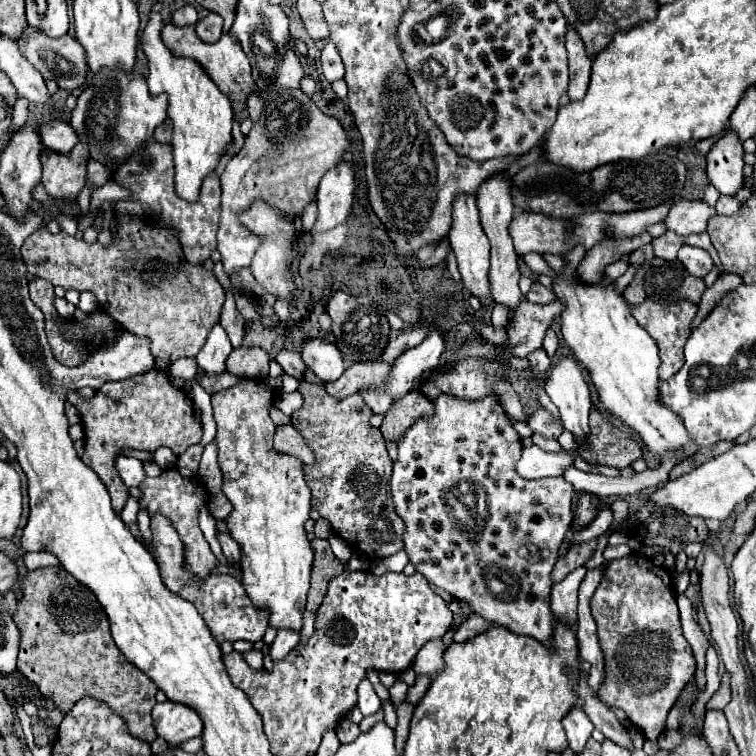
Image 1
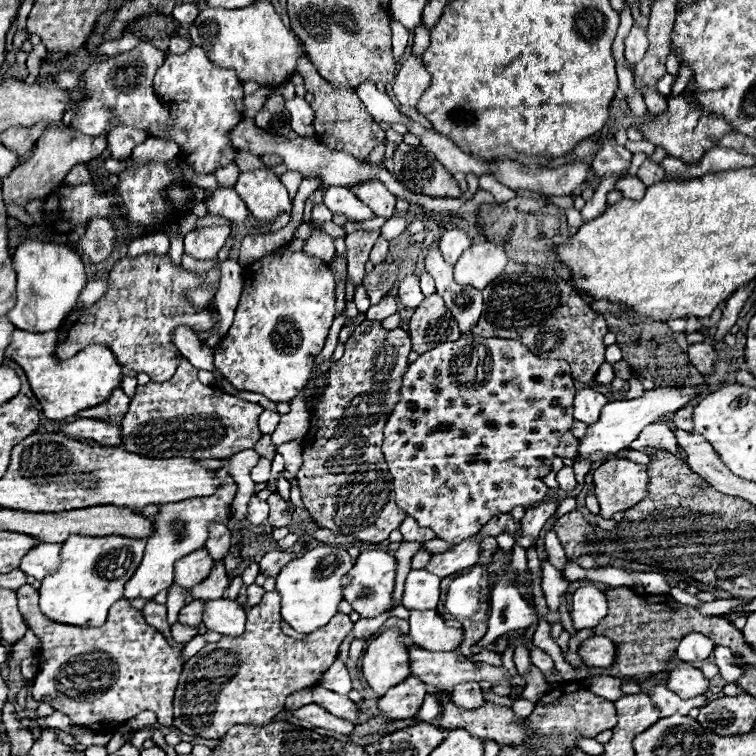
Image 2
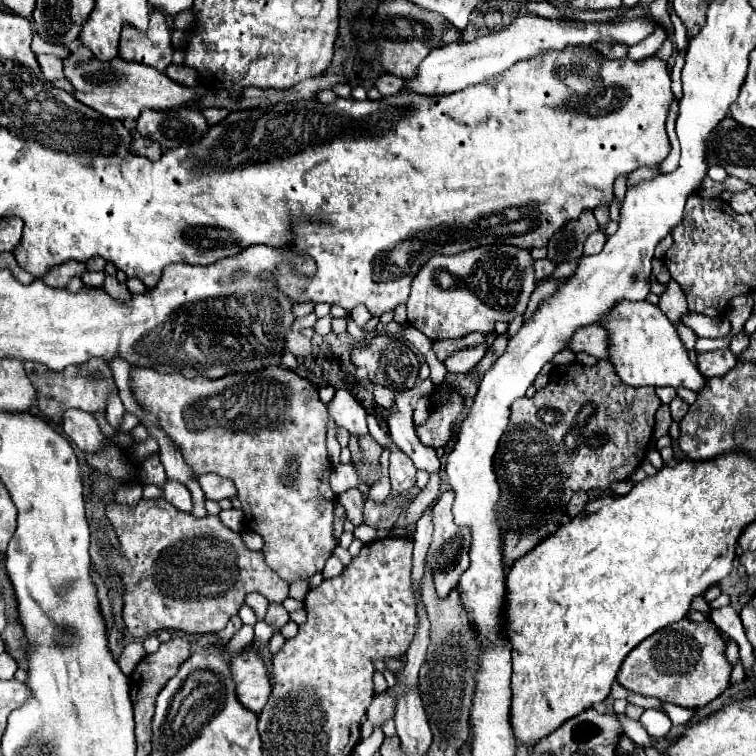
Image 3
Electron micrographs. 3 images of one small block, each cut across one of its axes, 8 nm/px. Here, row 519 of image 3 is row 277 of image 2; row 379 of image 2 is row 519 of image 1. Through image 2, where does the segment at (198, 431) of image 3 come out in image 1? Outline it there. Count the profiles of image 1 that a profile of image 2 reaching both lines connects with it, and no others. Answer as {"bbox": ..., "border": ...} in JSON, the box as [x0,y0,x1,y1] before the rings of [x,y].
{"bbox":[212,378,314,628],"border":[[[244,378],[232,388],[212,394],[214,420],[218,426],[216,446],[218,446],[218,464],[222,470],[222,492],[232,504],[232,512],[226,518],[228,534],[238,542],[242,552],[242,584],[252,598],[254,606],[268,608],[270,624],[274,628],[302,628],[302,608],[306,604],[306,594],[310,586],[310,572],[314,562],[314,550],[310,548],[304,522],[310,518],[312,494],[304,480],[304,464],[294,456],[276,452],[274,432],[276,424],[270,418],[270,408],[274,408],[276,390],[266,386],[264,380]]]}

